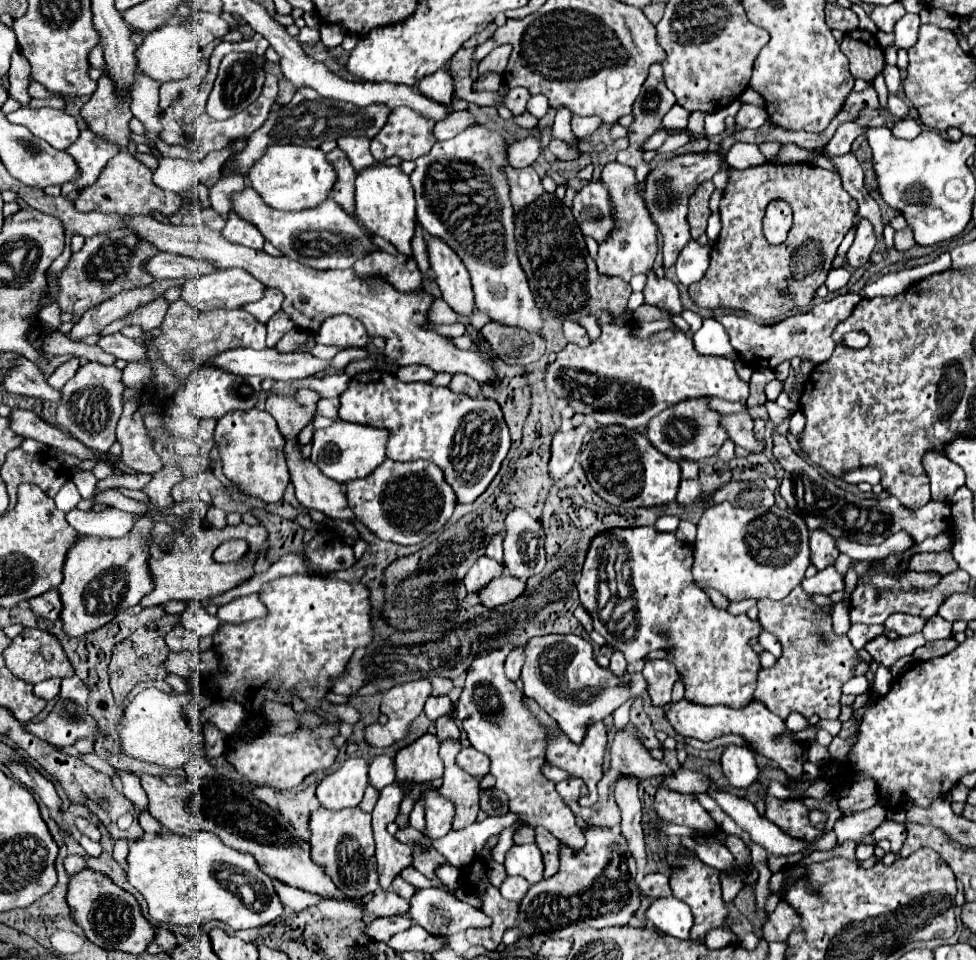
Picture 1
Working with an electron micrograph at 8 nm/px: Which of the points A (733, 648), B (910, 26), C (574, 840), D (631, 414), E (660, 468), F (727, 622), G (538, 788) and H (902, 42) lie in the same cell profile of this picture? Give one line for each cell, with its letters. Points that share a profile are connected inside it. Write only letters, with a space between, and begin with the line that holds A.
A F
B H
C G
D
E

